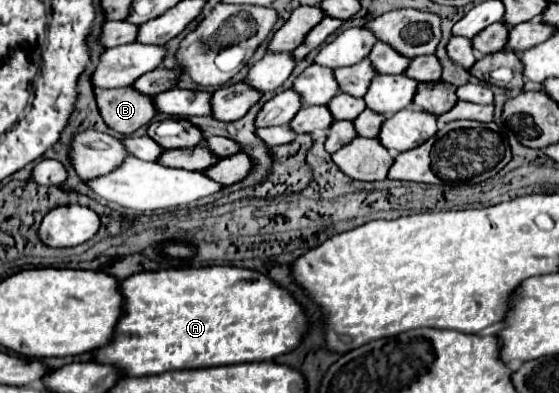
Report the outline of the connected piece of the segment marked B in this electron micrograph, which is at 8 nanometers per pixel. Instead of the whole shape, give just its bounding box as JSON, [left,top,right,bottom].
[96,86,158,136]

